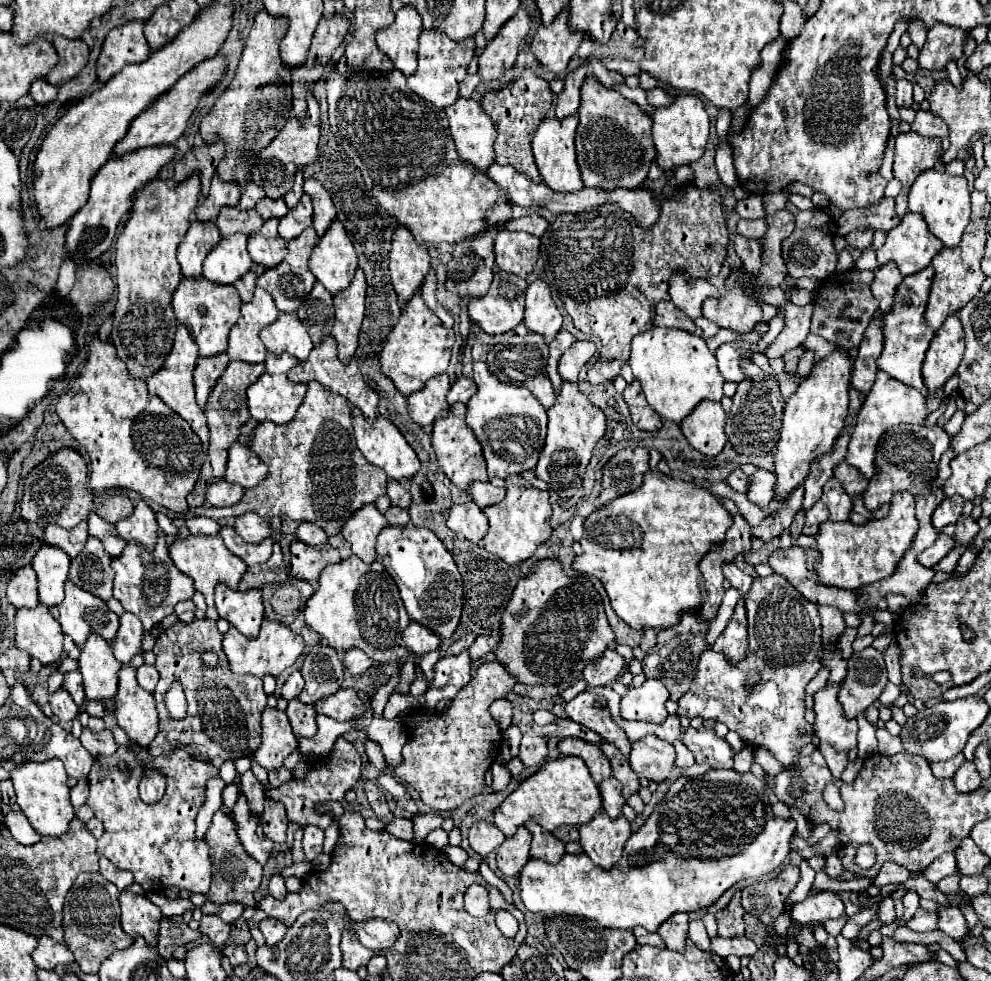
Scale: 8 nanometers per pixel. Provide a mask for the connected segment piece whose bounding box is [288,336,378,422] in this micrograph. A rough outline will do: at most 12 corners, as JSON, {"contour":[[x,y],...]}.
{"contour":[[334,336],[288,372],[292,382],[324,384],[376,418],[378,394],[356,360],[338,360]]}

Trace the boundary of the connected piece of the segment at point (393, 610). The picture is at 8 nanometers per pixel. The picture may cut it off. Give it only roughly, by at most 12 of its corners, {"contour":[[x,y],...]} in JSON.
{"contour":[[380,560],[326,566],[306,624],[378,664],[410,616]]}

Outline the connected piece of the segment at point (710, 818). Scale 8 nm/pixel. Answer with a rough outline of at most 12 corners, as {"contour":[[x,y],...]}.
{"contour":[[752,772],[680,776],[626,844],[528,860],[524,906],[656,932],[776,870]]}

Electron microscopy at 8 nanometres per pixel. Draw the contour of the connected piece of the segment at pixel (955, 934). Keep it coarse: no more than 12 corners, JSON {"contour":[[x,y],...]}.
{"contour":[[956,906],[938,910],[938,928],[954,940],[968,934]]}

